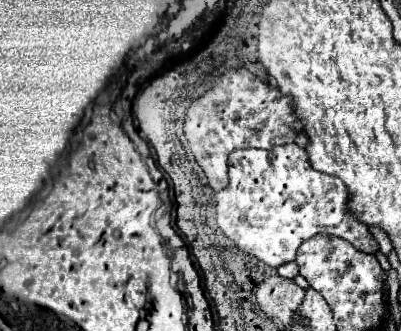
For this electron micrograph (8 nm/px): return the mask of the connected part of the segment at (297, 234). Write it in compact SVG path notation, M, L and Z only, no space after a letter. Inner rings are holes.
M296 143L264 149L240 149L230 155L230 183L216 193L218 225L226 237L248 255L268 267L280 267L296 259L302 241L316 233L330 233L346 239L364 253L370 253L372 233L346 209L348 191L336 177L310 167L306 151Z

